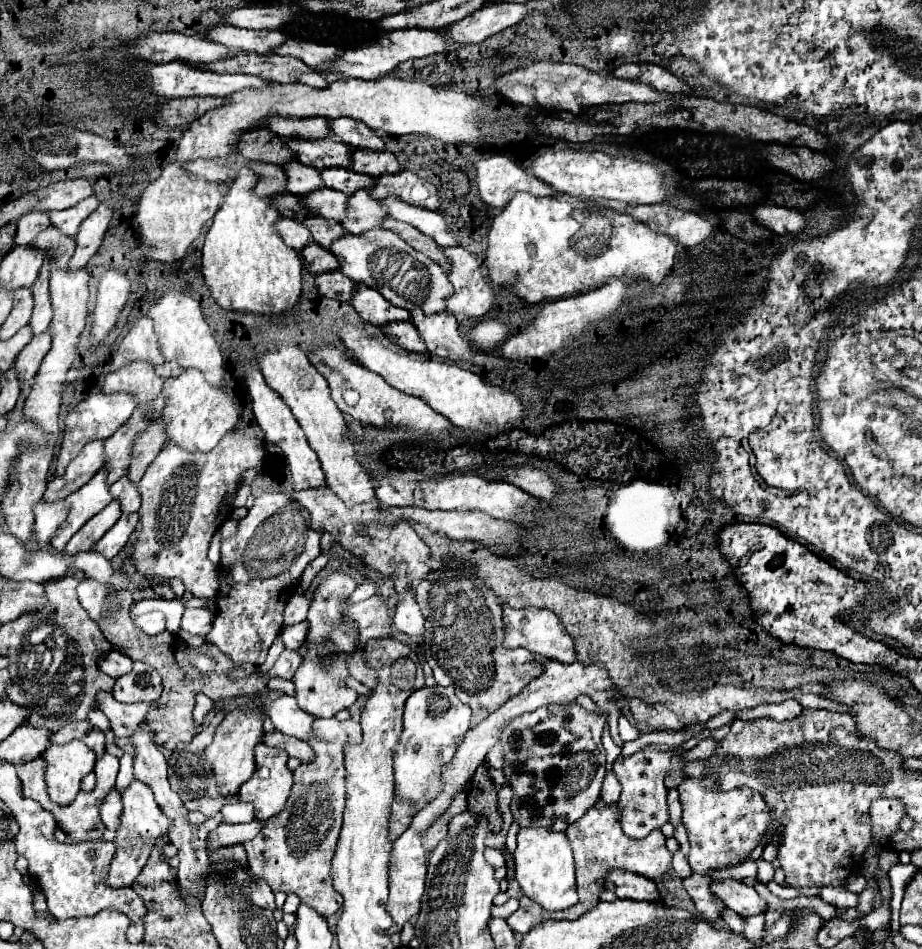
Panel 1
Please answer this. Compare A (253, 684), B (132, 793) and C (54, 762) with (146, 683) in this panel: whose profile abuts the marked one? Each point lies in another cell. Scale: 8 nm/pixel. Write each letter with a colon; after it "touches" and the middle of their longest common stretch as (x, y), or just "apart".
A: touches (157, 673)
B: apart
C: apart

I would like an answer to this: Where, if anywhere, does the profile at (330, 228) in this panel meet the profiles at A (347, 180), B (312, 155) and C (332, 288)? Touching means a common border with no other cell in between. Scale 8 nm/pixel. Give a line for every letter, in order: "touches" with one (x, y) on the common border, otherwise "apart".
A: apart
B: apart
C: apart

